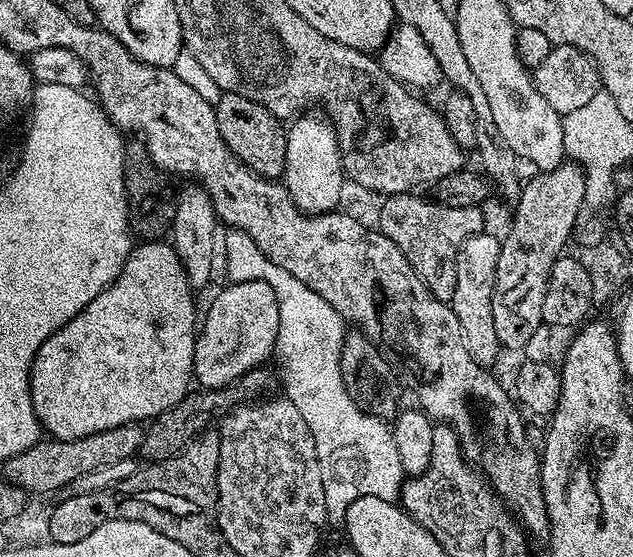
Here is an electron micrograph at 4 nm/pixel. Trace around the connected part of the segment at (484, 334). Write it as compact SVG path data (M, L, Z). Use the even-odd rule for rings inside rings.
M479 233L468 237L463 243L458 255L454 259L455 281L454 298L452 306L456 313L456 321L460 321L462 330L462 340L472 358L480 364L489 364L489 359L494 359L500 352L500 344L496 337L496 329L492 325L492 289L494 288L494 278L496 277L496 261L500 257L502 248L499 236Z

